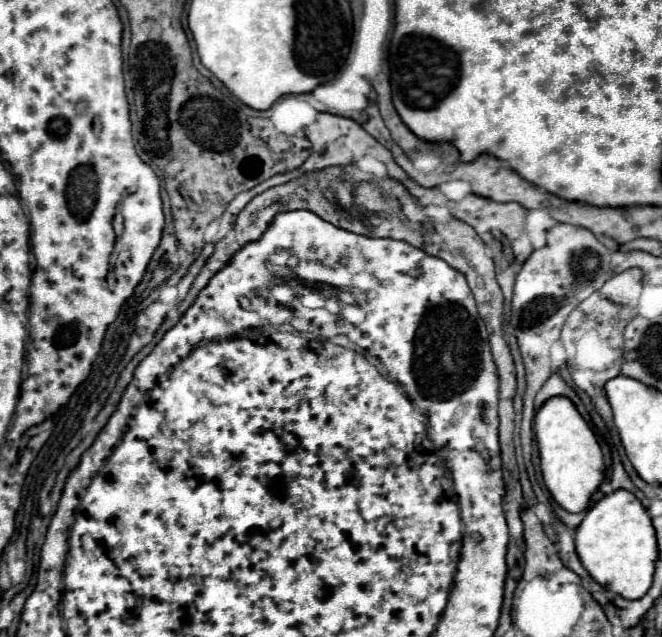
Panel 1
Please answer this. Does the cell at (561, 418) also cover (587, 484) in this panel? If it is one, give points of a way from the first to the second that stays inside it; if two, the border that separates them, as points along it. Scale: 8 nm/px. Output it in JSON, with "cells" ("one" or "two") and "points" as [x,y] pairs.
{"cells":"one","points":[[581,451]]}

